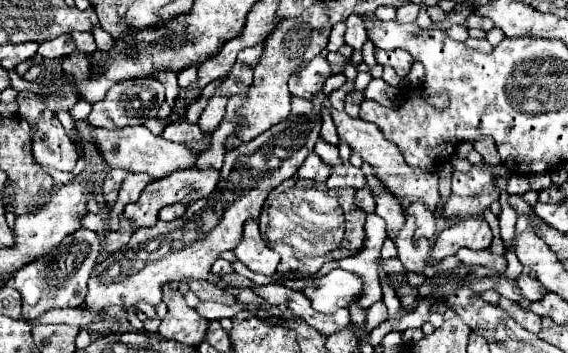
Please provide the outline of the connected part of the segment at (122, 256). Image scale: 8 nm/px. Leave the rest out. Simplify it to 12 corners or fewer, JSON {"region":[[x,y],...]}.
{"region":[[321,119],[285,121],[227,147],[211,197],[137,229],[97,263],[81,309],[161,303],[207,279],[243,223],[293,177]]}

